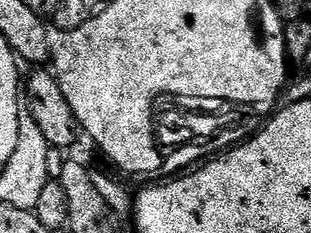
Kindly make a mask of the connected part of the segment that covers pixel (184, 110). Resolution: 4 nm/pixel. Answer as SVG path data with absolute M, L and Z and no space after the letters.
M177 87L157 94L152 104L152 141L165 168L182 168L186 164L208 166L228 156L232 146L244 146L244 136L262 127L262 114L256 104L229 96L190 94Z

